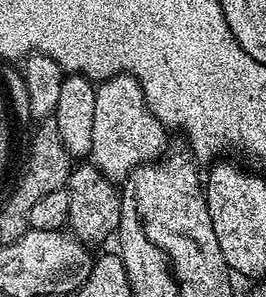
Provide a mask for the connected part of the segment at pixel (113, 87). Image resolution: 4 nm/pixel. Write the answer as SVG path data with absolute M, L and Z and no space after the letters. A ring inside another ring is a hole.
M119 73L117 77L96 85L94 143L90 161L102 171L102 175L117 183L123 182L136 166L149 164L165 152L167 135L164 124L148 110L144 88L138 79L129 73Z

